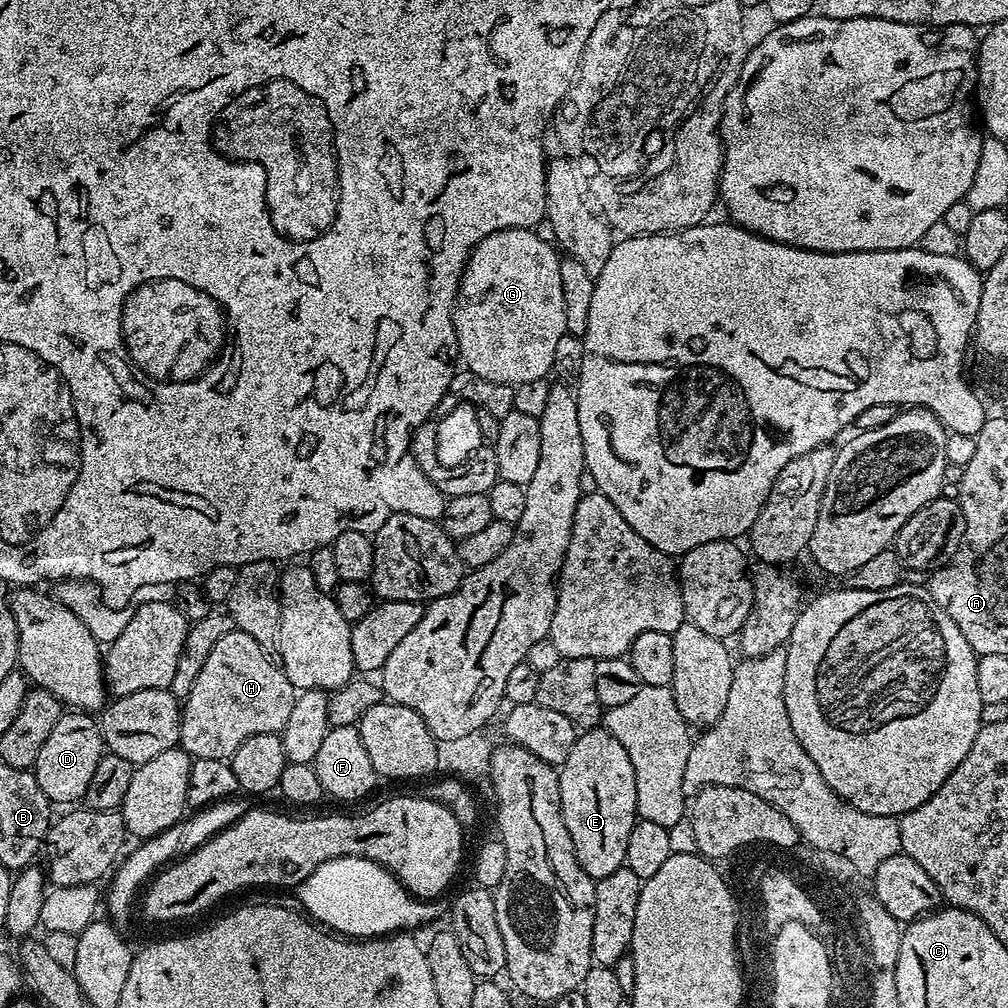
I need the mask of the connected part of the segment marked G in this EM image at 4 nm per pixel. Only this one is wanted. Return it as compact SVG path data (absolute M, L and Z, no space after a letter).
M531 228L498 230L478 246L474 246L468 265L460 276L452 321L456 331L456 351L463 367L490 378L490 382L506 382L513 386L522 382L543 380L553 371L554 349L558 338L566 333L566 306L562 306L561 253L542 242Z

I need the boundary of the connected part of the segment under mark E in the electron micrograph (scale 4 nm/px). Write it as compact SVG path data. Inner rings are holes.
M601 726L581 731L574 742L574 750L570 750L570 758L559 765L560 773L560 809L566 822L566 830L570 834L570 842L574 842L574 854L578 858L578 866L590 874L592 880L606 878L606 874L614 874L614 870L625 867L626 842L630 842L630 830L638 819L636 810L635 772L631 765L630 755L626 749Z

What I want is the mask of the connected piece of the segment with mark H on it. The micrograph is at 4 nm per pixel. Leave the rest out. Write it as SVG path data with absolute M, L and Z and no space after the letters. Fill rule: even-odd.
M233 630L214 645L214 650L210 650L190 694L182 702L179 747L193 760L218 758L231 761L234 750L238 750L246 738L254 738L254 734L283 733L297 695L298 689L292 685L290 678L286 678L279 663L262 646L258 646L250 634Z

